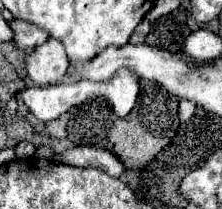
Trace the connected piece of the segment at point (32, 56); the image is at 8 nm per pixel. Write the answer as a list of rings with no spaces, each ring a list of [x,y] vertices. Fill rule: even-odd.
[[[49,38],[43,46],[31,50],[25,58],[27,66],[27,76],[37,84],[37,86],[49,86],[65,80],[65,70],[69,66],[65,46]]]

